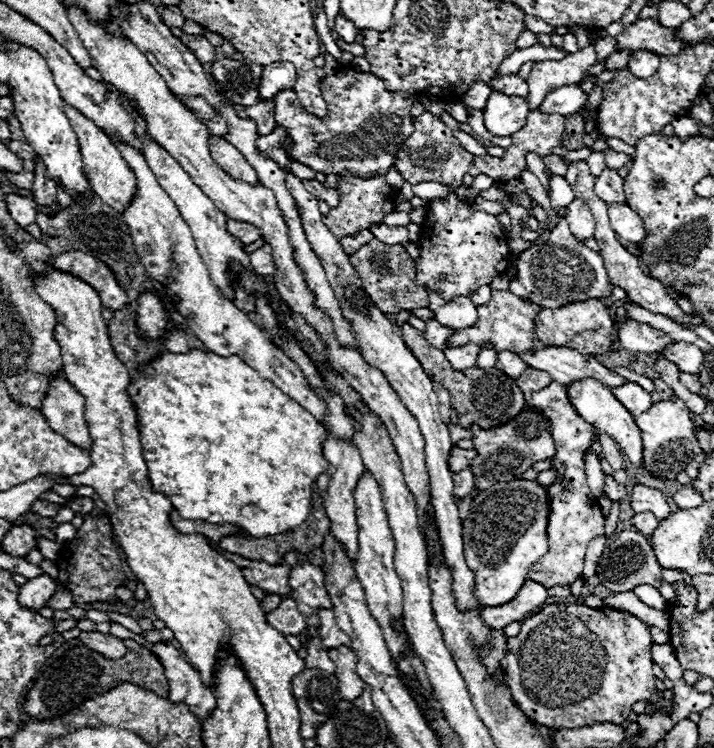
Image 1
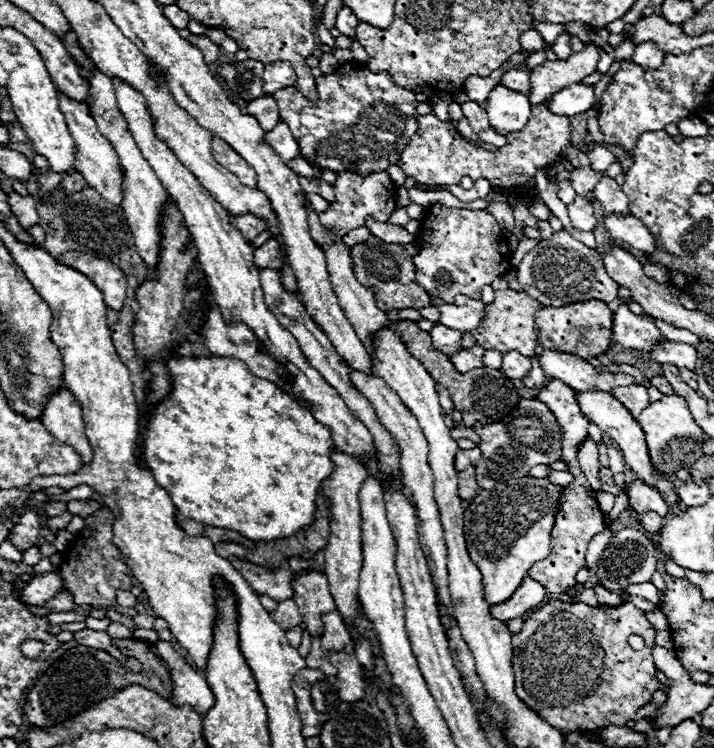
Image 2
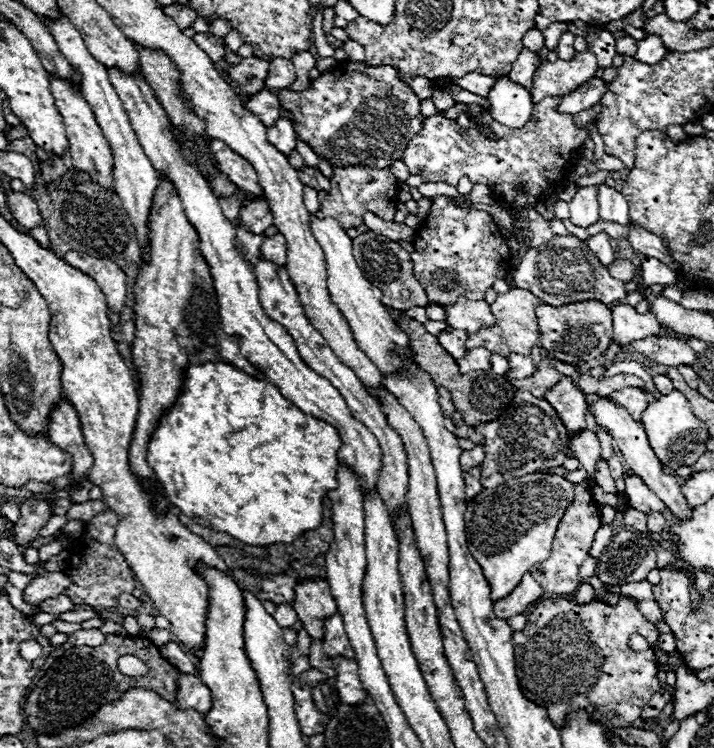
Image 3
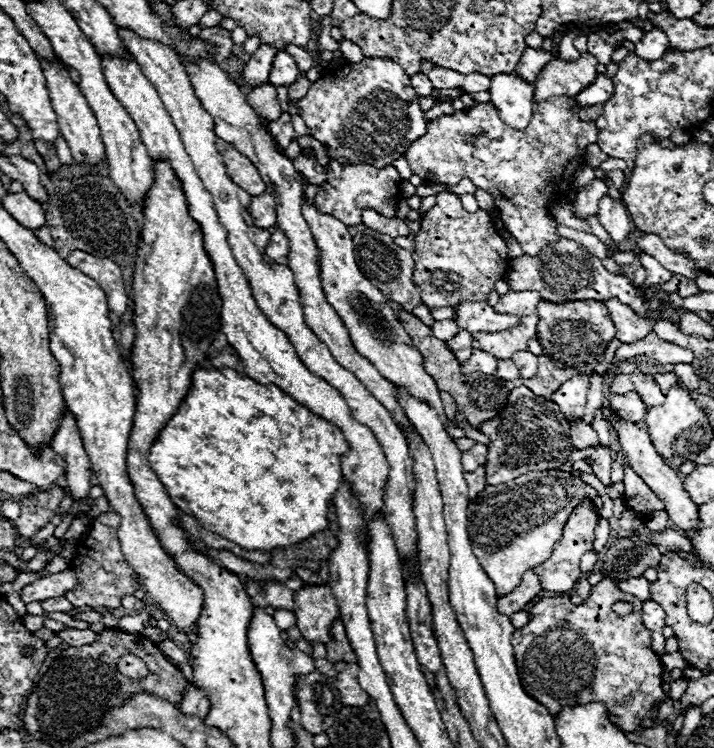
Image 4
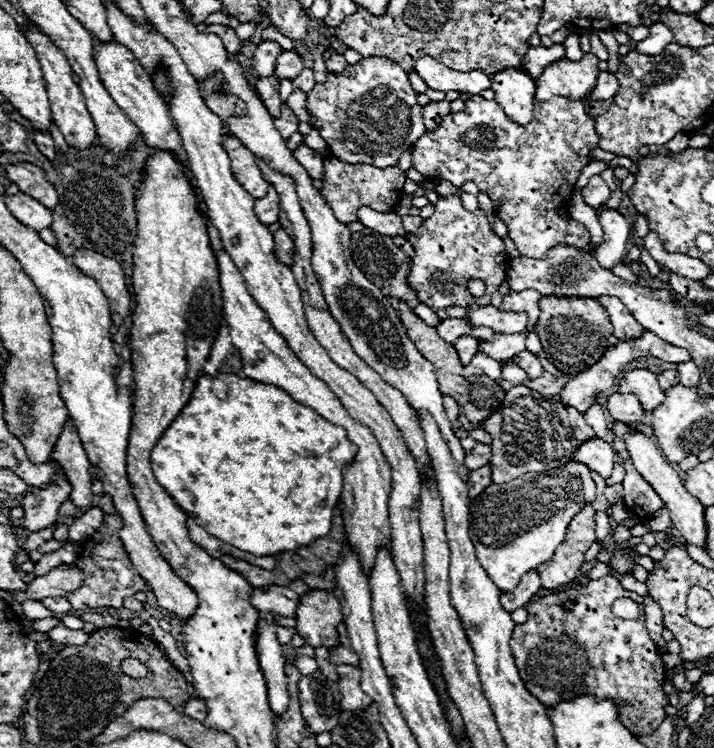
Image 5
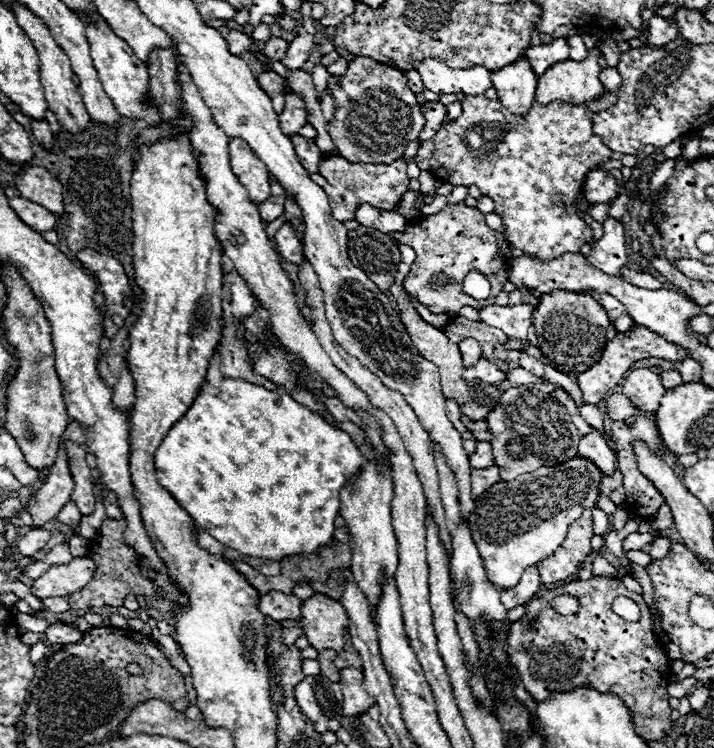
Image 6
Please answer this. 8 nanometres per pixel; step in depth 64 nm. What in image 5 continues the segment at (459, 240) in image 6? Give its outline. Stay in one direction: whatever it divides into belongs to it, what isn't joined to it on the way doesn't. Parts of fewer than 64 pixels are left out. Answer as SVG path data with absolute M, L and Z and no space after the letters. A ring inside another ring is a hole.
M440 196L436 212L426 218L414 234L406 234L406 240L414 246L408 286L416 292L418 300L434 312L448 306L488 306L490 296L498 292L498 286L506 280L508 258L502 238L490 228L484 210L468 212L458 196ZM470 278L482 278L486 282L486 296L474 298L466 290Z

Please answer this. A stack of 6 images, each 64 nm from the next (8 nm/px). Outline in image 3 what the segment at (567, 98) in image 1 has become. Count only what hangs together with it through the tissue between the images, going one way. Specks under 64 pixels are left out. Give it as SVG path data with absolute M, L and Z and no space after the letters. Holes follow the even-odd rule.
M592 78L588 84L582 84L574 92L566 94L562 98L562 102L558 104L558 110L566 112L566 114L578 114L582 110L588 110L588 108L600 104L600 100L606 92L608 92L608 86L604 84L604 80Z

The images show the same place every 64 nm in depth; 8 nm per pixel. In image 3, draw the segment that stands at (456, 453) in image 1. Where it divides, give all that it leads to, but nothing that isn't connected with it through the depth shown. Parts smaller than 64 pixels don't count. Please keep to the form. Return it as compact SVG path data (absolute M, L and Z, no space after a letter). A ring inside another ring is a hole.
M476 444L472 450L464 450L460 456L460 468L464 468L464 472L468 468L480 466L482 462L484 462L484 446L482 444Z

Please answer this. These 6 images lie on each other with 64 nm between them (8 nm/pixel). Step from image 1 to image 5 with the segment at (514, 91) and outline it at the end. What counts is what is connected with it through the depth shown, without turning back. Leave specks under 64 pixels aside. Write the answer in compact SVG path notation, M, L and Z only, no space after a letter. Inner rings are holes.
M556 42L550 48L548 46L530 46L522 60L522 66L528 70L532 78L538 78L546 66L562 58L566 58L566 48L562 46L562 42Z

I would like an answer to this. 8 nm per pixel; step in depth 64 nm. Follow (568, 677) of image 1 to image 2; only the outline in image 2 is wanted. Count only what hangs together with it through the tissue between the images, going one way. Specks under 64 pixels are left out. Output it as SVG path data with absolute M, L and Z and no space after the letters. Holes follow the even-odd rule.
M550 600L544 606L536 608L524 620L524 626L518 634L512 634L514 648L514 676L516 676L516 694L522 702L534 708L548 724L560 730L576 728L602 728L604 724L626 726L638 708L642 708L652 694L658 690L656 664L652 660L652 648L656 630L646 620L644 612L624 602L620 606L588 606L582 602L570 604L562 600ZM638 634L644 638L644 650L632 650L628 646L628 636Z

